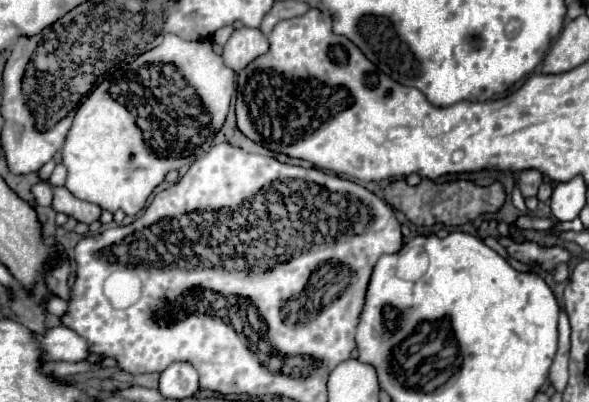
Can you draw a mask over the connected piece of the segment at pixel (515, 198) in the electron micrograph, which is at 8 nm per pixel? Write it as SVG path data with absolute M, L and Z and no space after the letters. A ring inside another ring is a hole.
M513 173L513 177L515 181L515 187L514 187L513 194L512 194L512 202L518 210L526 213L528 209L526 207L524 197L522 196L521 191L519 189L518 173Z

